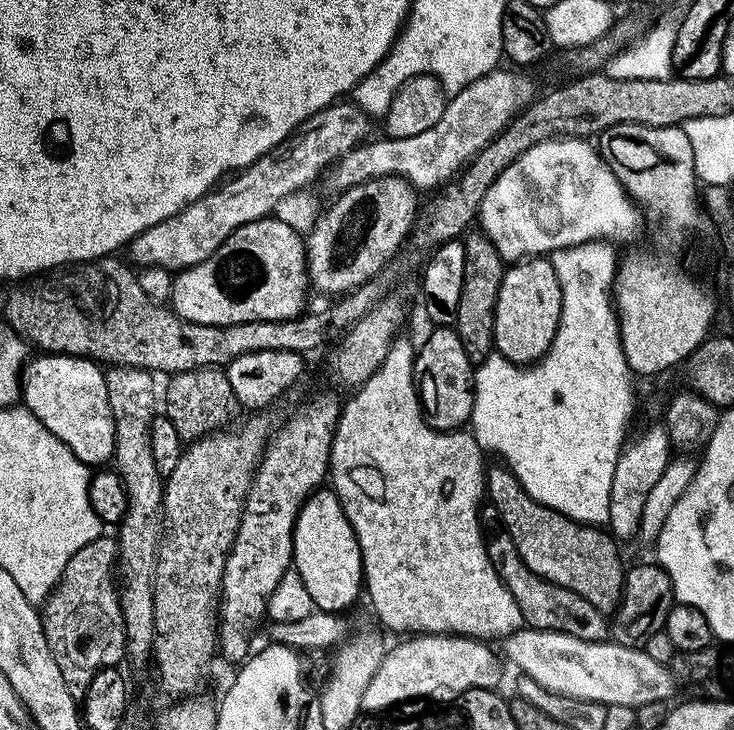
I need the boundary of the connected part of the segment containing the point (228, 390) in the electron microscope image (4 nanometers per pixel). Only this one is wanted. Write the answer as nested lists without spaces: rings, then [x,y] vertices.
[[[206,368],[198,371],[175,373],[169,377],[166,388],[164,414],[174,424],[181,441],[197,441],[236,420],[240,407],[227,373],[223,369]]]

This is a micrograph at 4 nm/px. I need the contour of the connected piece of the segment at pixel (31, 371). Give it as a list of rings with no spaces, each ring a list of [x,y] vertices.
[[[40,354],[37,360],[29,359],[22,372],[22,404],[43,422],[44,428],[54,434],[83,464],[104,466],[113,459],[116,451],[116,431],[110,402],[106,394],[105,369],[87,356]]]

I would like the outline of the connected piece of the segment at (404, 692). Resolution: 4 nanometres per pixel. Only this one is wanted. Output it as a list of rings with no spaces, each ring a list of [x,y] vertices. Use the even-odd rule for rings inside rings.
[[[462,634],[436,635],[440,636],[424,636],[385,651],[383,667],[375,672],[366,692],[364,702],[369,711],[378,712],[395,707],[398,702],[404,704],[430,698],[436,704],[451,703],[468,688],[494,690],[500,686],[500,662],[486,645],[476,641],[479,639]]]

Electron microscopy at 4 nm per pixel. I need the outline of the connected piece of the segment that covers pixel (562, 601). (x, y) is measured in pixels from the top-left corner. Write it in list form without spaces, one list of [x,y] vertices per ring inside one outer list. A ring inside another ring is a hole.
[[[499,534],[492,539],[486,546],[486,554],[489,561],[495,565],[496,571],[500,573],[501,579],[504,584],[507,585],[509,592],[515,598],[516,604],[521,611],[521,617],[523,623],[527,627],[537,628],[539,630],[558,630],[566,631],[574,637],[587,640],[589,642],[602,642],[609,639],[608,628],[610,632],[610,626],[606,624],[602,615],[603,611],[594,606],[591,606],[590,602],[578,595],[577,592],[570,591],[568,588],[562,588],[556,584],[552,584],[548,581],[544,581],[538,575],[534,575],[521,560],[521,556],[518,554],[516,547],[513,544],[513,540],[506,534]]]

